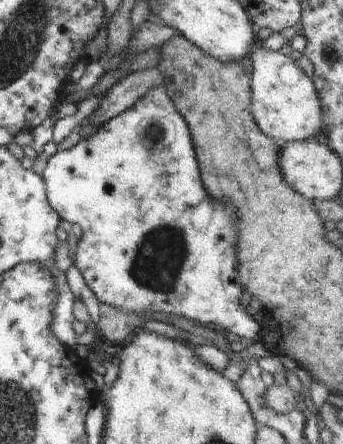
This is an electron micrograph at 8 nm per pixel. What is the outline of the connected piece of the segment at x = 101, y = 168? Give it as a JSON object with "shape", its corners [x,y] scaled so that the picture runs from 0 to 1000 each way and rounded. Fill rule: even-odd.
{"shape":[[[475,194],[434,200],[417,218],[394,227],[382,243],[294,282],[289,295],[277,304],[265,304],[259,313],[239,313],[210,336],[160,345],[140,358],[120,399],[134,417],[137,453],[155,466],[155,475],[172,484],[175,495],[198,498],[210,507],[224,505],[242,518],[242,532],[230,538],[219,561],[224,574],[219,574],[216,599],[224,601],[254,646],[271,655],[292,682],[324,687],[329,696],[359,700],[359,705],[466,703],[499,714],[510,709],[539,714],[595,734],[624,727],[641,736],[641,752],[668,748],[694,757],[729,759],[741,768],[749,766],[755,745],[761,745],[758,732],[717,709],[717,700],[697,678],[706,651],[697,610],[691,610],[691,556],[685,556],[700,516],[691,511],[691,475],[668,453],[627,453],[627,448],[615,448],[612,435],[598,430],[551,291],[487,216]]]}

